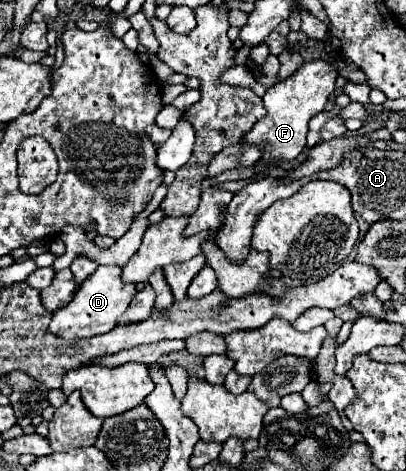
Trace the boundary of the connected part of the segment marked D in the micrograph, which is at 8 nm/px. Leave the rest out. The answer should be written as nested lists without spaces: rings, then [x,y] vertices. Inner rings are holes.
[[[98,267],[72,295],[72,301],[64,307],[58,307],[52,315],[50,333],[62,337],[66,341],[74,341],[80,337],[94,337],[100,333],[108,333],[116,327],[118,317],[128,309],[132,297],[136,293],[136,285],[124,283],[120,279],[120,267]]]

